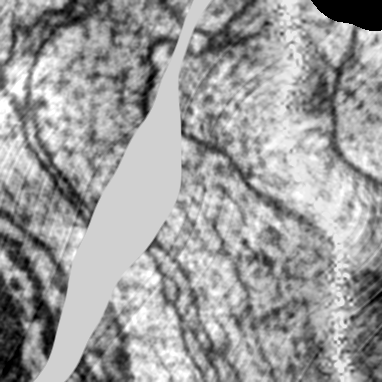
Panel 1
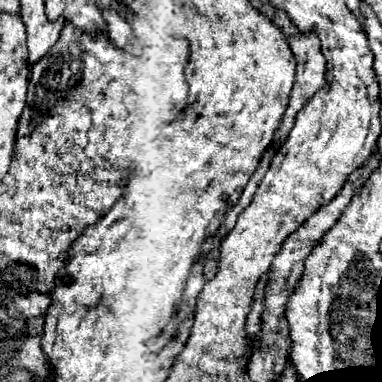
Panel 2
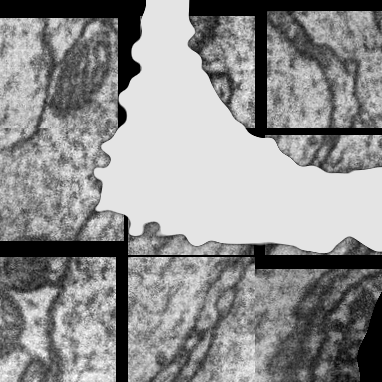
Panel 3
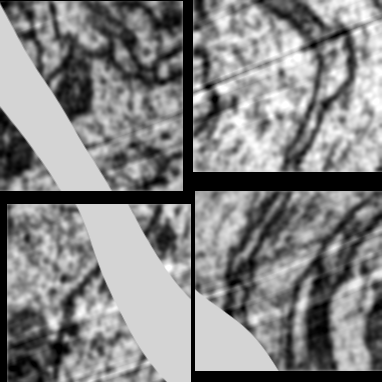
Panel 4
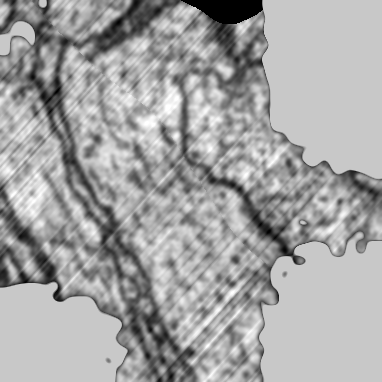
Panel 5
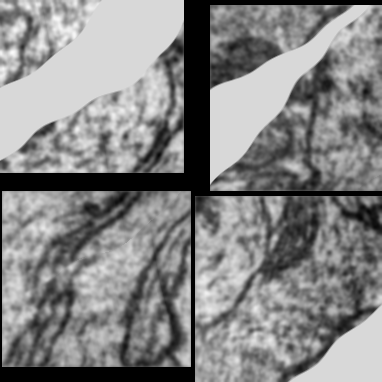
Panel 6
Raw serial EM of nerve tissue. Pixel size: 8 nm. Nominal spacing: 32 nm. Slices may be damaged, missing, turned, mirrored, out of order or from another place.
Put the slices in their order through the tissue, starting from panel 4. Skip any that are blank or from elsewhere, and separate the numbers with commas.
4, 2, 6, 1, 3, 5

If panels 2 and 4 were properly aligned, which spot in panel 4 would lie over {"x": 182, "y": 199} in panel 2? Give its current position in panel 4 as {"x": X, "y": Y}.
{"x": 211, "y": 219}

